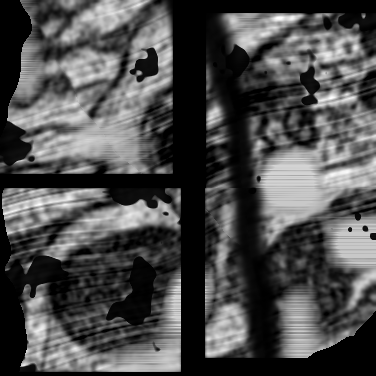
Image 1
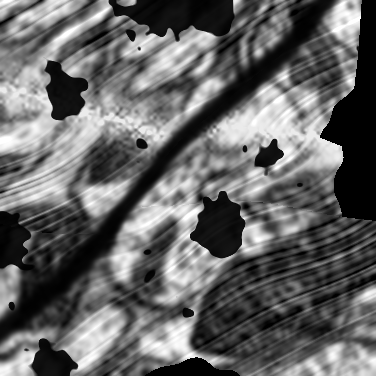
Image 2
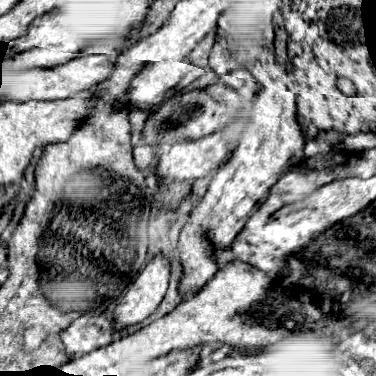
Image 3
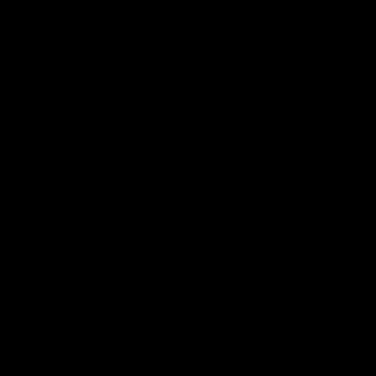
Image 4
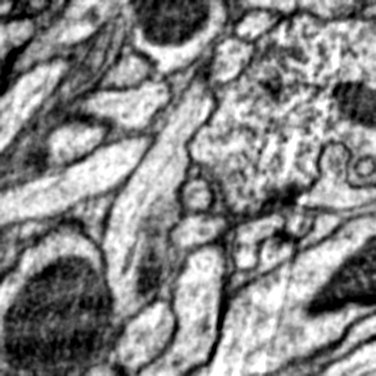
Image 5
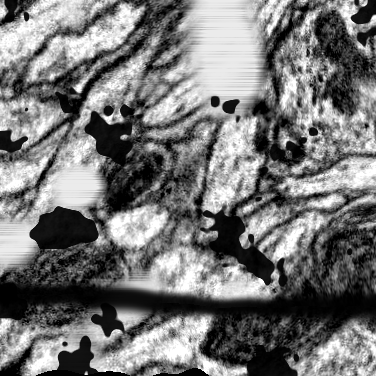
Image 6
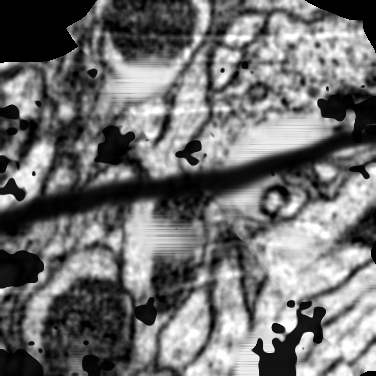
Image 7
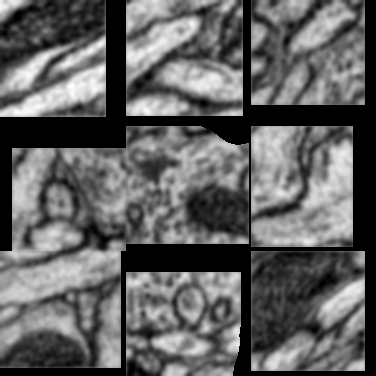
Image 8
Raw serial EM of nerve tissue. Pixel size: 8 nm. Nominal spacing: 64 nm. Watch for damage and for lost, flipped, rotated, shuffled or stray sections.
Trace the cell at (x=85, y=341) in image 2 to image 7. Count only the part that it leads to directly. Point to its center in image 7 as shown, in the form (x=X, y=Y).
(x=187, y=334)

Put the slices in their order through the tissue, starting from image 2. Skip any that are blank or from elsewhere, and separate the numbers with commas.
2, 6, 1, 3, 8, 5, 7

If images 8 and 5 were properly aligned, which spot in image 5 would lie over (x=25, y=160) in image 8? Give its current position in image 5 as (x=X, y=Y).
(x=156, y=163)

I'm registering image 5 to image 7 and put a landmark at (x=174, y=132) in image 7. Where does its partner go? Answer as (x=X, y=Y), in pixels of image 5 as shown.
(x=183, y=117)

